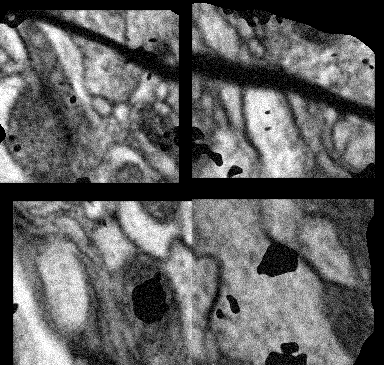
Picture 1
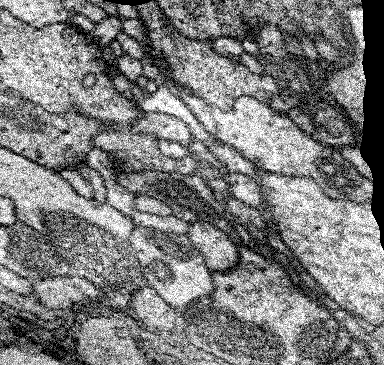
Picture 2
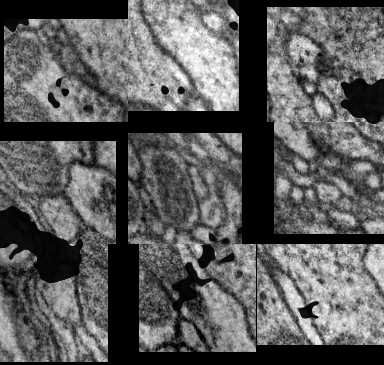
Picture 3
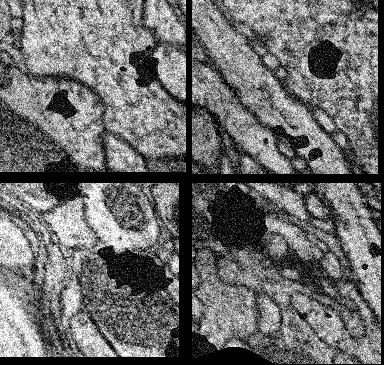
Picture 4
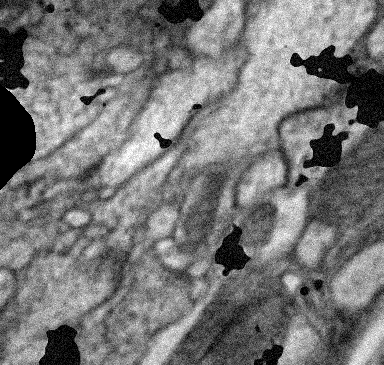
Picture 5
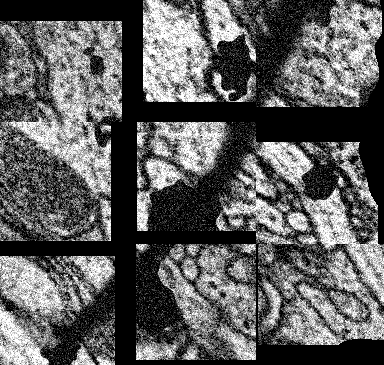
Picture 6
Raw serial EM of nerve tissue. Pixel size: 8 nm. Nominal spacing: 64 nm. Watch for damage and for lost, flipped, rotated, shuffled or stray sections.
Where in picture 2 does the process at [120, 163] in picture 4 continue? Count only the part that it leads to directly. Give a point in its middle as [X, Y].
[218, 254]

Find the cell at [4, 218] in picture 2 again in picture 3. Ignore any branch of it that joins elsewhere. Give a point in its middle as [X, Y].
[189, 337]

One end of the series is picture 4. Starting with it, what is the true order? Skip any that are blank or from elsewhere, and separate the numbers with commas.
4, 6, 1, 5, 3, 2

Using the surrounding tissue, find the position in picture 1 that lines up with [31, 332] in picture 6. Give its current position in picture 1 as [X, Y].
[22, 263]

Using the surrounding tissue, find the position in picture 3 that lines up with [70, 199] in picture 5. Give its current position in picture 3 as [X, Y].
[337, 177]

